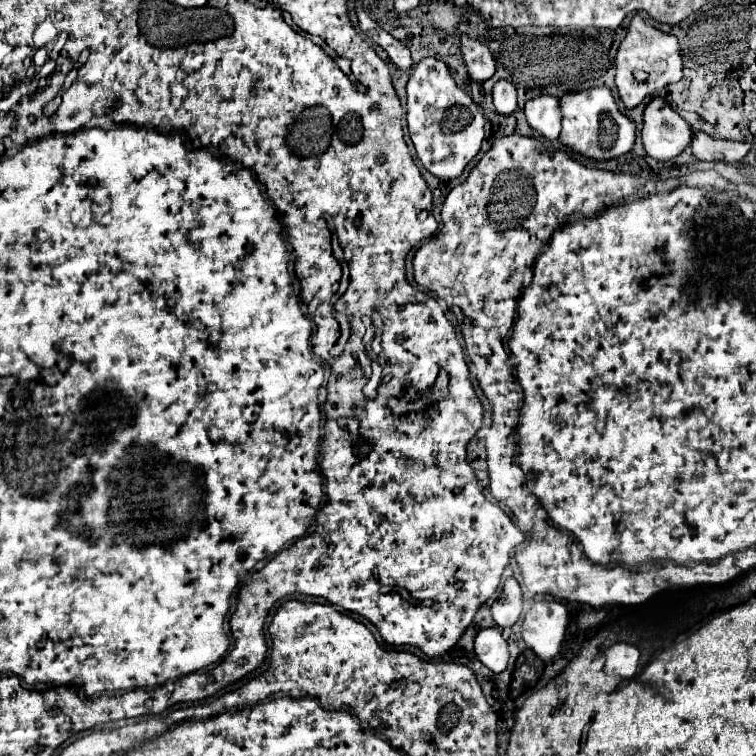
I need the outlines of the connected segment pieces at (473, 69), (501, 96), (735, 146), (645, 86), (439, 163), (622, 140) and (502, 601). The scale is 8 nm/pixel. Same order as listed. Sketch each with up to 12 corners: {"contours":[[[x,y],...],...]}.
{"contours":[[[467,35],[461,53],[473,81],[487,81],[495,73],[489,47]],[[511,81],[495,83],[493,103],[501,115],[517,109]],[[695,133],[693,155],[701,161],[741,161],[751,143]],[[635,15],[615,57],[627,109],[683,77],[679,41]],[[421,59],[407,125],[421,165],[459,177],[485,139],[449,65]],[[609,87],[561,97],[559,141],[591,159],[631,151]],[[505,581],[491,605],[493,621],[503,629],[521,615],[521,587]]]}

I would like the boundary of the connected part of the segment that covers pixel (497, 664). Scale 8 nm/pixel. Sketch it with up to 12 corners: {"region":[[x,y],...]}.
{"region":[[501,629],[479,631],[475,653],[493,673],[507,669],[509,651]]}

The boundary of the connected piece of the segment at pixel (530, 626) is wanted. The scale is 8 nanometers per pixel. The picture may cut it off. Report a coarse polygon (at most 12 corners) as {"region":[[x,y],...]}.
{"region":[[559,601],[527,611],[523,641],[543,663],[559,653],[569,623]]}

